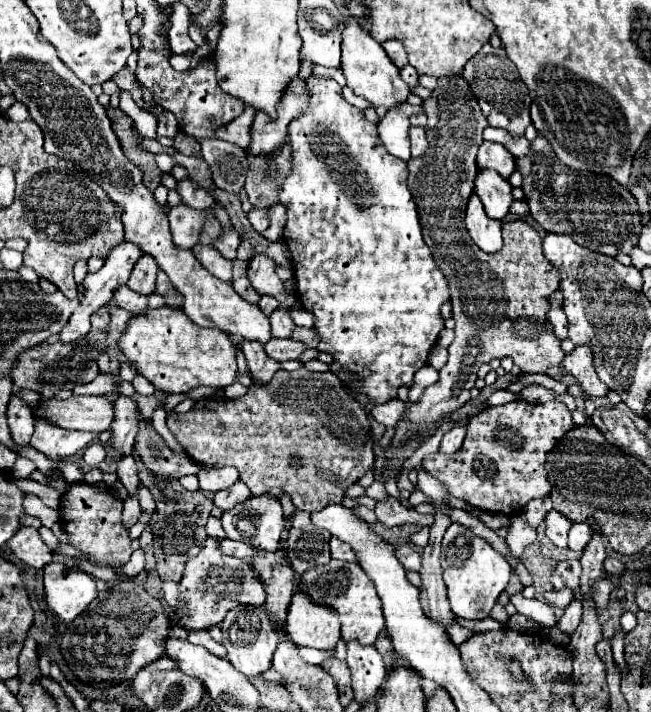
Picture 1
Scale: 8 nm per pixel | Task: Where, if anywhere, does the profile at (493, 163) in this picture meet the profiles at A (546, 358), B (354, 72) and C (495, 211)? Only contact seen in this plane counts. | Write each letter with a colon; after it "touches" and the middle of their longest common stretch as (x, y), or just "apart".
A: touches (476, 155)
B: apart
C: touches (495, 171)

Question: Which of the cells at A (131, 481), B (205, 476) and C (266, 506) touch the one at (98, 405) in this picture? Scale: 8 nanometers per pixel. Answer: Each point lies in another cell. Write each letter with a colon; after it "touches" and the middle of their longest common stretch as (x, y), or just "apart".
A: apart
B: apart
C: apart

